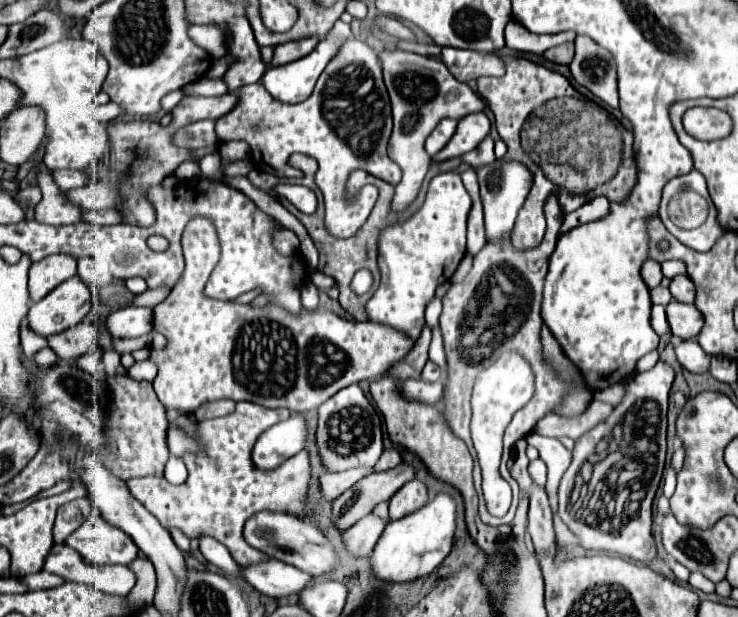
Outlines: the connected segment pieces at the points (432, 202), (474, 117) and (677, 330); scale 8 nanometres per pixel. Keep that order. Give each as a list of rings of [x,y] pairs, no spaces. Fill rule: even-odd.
[[[454,171],[440,173],[430,181],[428,195],[426,195],[424,205],[420,207],[420,211],[416,211],[416,215],[412,215],[408,221],[396,223],[382,231],[380,241],[378,241],[378,247],[380,247],[378,267],[380,267],[382,281],[380,281],[380,287],[376,289],[376,293],[372,295],[372,299],[366,303],[368,321],[396,327],[396,331],[402,331],[412,341],[416,341],[420,337],[422,327],[424,327],[424,309],[434,299],[436,287],[440,283],[446,283],[452,277],[458,263],[466,255],[466,219],[468,219],[470,207],[472,207],[472,199],[470,199],[468,191],[464,189],[460,175]]]
[[[472,113],[468,117],[462,117],[458,121],[458,129],[450,139],[450,143],[440,153],[436,153],[436,161],[462,157],[464,153],[476,149],[478,143],[488,135],[488,131],[490,131],[490,121],[484,113]]]
[[[670,301],[670,305],[666,307],[666,315],[668,315],[668,323],[674,337],[696,339],[696,335],[700,333],[702,315],[696,309],[696,305]]]

